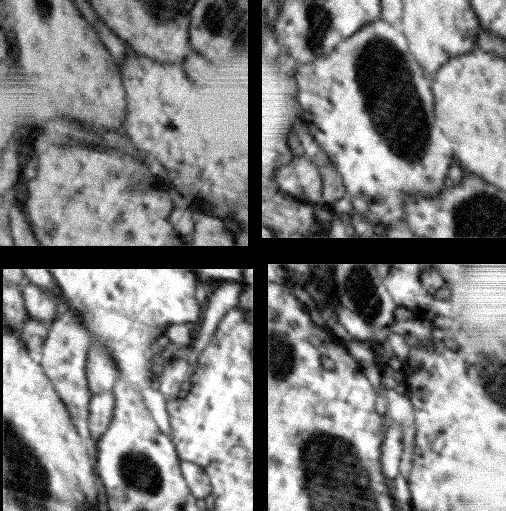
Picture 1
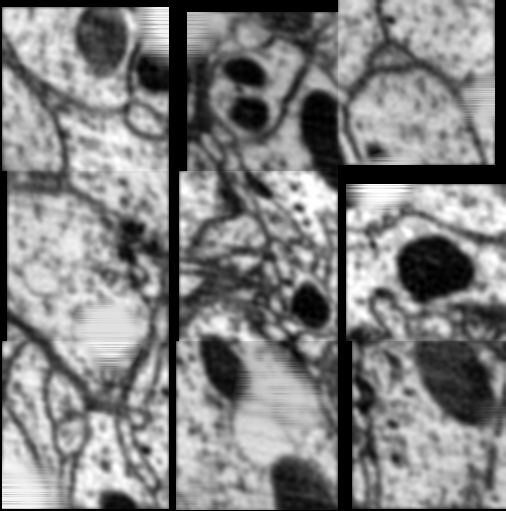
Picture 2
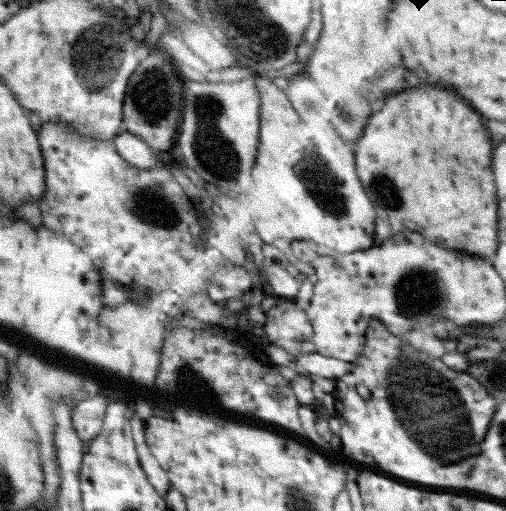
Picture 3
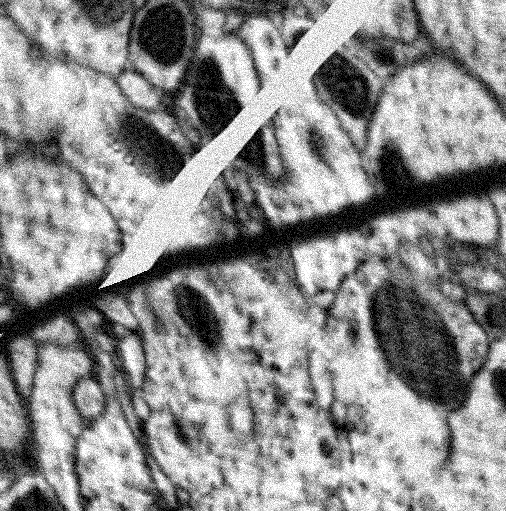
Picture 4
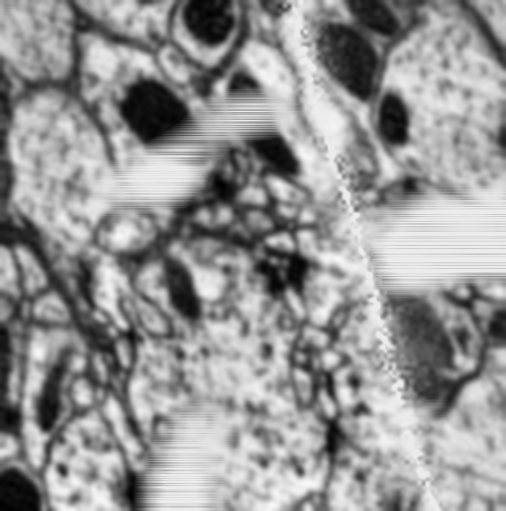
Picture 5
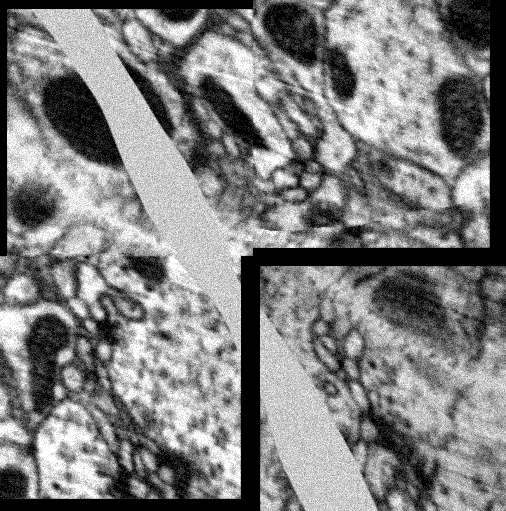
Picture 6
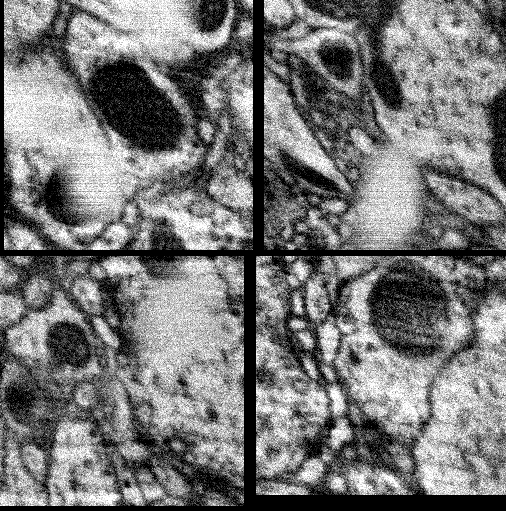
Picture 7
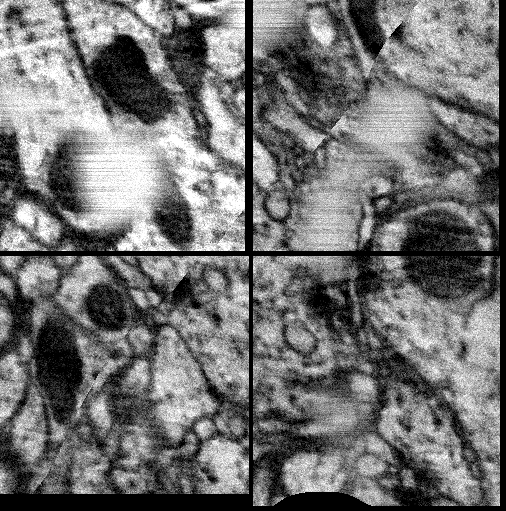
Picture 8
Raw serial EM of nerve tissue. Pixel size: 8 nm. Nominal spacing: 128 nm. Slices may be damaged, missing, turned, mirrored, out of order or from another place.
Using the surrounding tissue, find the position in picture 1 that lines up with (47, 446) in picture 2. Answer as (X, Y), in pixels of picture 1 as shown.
(81, 406)

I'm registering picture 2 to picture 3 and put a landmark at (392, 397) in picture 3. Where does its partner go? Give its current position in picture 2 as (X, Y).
(409, 355)

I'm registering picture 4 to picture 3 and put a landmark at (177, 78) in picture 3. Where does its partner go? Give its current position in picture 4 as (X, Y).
(180, 28)

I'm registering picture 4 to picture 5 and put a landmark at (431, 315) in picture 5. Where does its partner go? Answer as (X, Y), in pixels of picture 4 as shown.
(432, 302)

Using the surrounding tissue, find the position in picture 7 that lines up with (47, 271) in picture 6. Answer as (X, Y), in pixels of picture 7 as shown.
(63, 288)

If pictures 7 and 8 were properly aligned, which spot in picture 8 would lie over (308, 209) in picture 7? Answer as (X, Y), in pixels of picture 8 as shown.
(323, 159)

